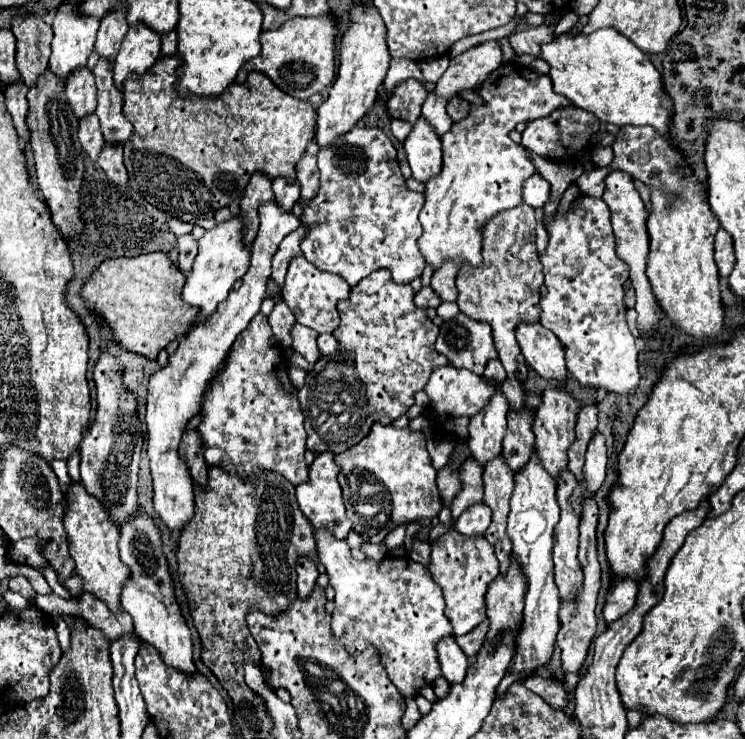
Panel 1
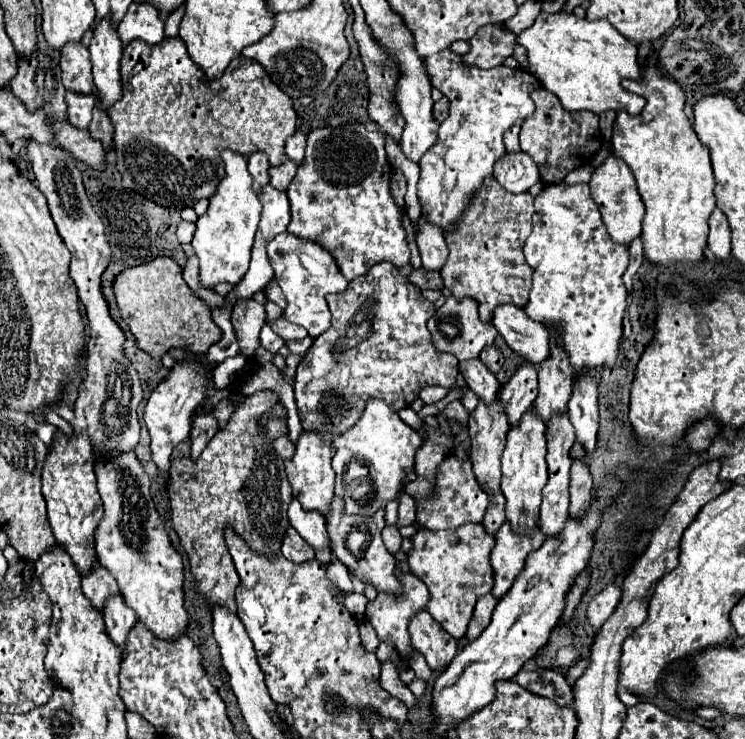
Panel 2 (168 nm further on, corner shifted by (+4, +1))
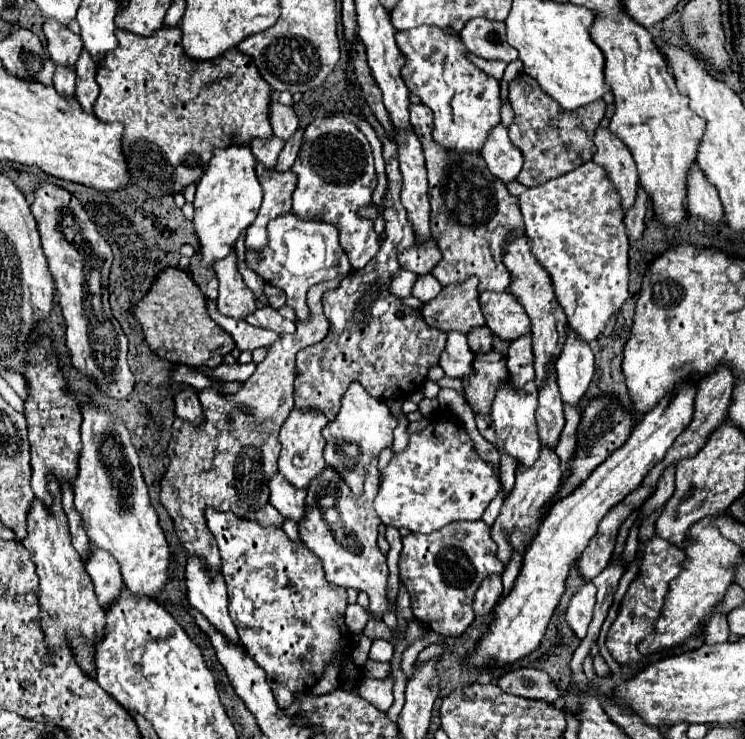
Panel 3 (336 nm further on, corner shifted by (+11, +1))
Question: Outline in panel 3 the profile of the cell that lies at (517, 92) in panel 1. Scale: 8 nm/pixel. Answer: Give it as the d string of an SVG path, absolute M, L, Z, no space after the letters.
M423 25L409 31L397 31L397 47L405 57L401 77L407 89L435 113L435 141L451 151L479 153L489 131L501 121L499 81L467 59L467 49L459 33L445 37L441 29Z

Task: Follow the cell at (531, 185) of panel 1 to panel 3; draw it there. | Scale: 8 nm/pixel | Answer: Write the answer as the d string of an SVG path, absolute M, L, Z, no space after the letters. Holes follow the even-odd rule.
M501 123L489 131L489 139L485 141L481 155L487 161L489 171L495 177L499 177L503 183L515 181L523 167L523 155L511 143L511 139L507 135L507 127L503 127ZM489 143L493 143L493 145L489 145Z

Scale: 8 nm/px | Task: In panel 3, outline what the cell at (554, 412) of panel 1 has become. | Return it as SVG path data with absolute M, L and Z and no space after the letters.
M525 235L509 237L503 245L503 263L509 269L511 285L509 291L519 299L521 305L525 305L525 313L531 319L531 335L533 335L533 353L535 353L535 383L537 387L543 385L545 379L545 365L551 357L557 357L561 353L561 345L565 341L565 313L561 305L557 305L557 297L553 297L553 283L549 281L549 273L533 261L533 255L529 253L529 239Z

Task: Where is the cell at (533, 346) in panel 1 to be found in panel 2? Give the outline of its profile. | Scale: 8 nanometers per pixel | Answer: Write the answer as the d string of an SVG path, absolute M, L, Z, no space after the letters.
M500 305L494 311L494 327L508 347L532 365L540 365L550 353L550 335L542 323L532 321L522 307Z

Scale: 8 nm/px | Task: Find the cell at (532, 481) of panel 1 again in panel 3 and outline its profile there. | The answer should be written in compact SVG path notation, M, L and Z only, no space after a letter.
M507 379L505 385L497 389L497 397L491 407L491 417L493 417L493 425L497 433L497 445L505 449L509 455L513 455L517 463L523 463L523 465L533 465L541 451L541 443L537 441L537 421L535 421L537 391L539 389L535 381L529 381L525 389L513 389L513 385L509 385L509 379Z

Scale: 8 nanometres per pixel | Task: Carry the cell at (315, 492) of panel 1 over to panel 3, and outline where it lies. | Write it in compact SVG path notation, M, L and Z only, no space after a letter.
M291 409L289 417L279 429L279 443L281 443L281 453L279 453L279 471L285 475L287 481L291 481L295 487L305 489L311 479L315 479L323 469L325 469L325 459L323 459L323 447L325 439L321 435L321 429L329 423L329 419L317 411L317 409Z

